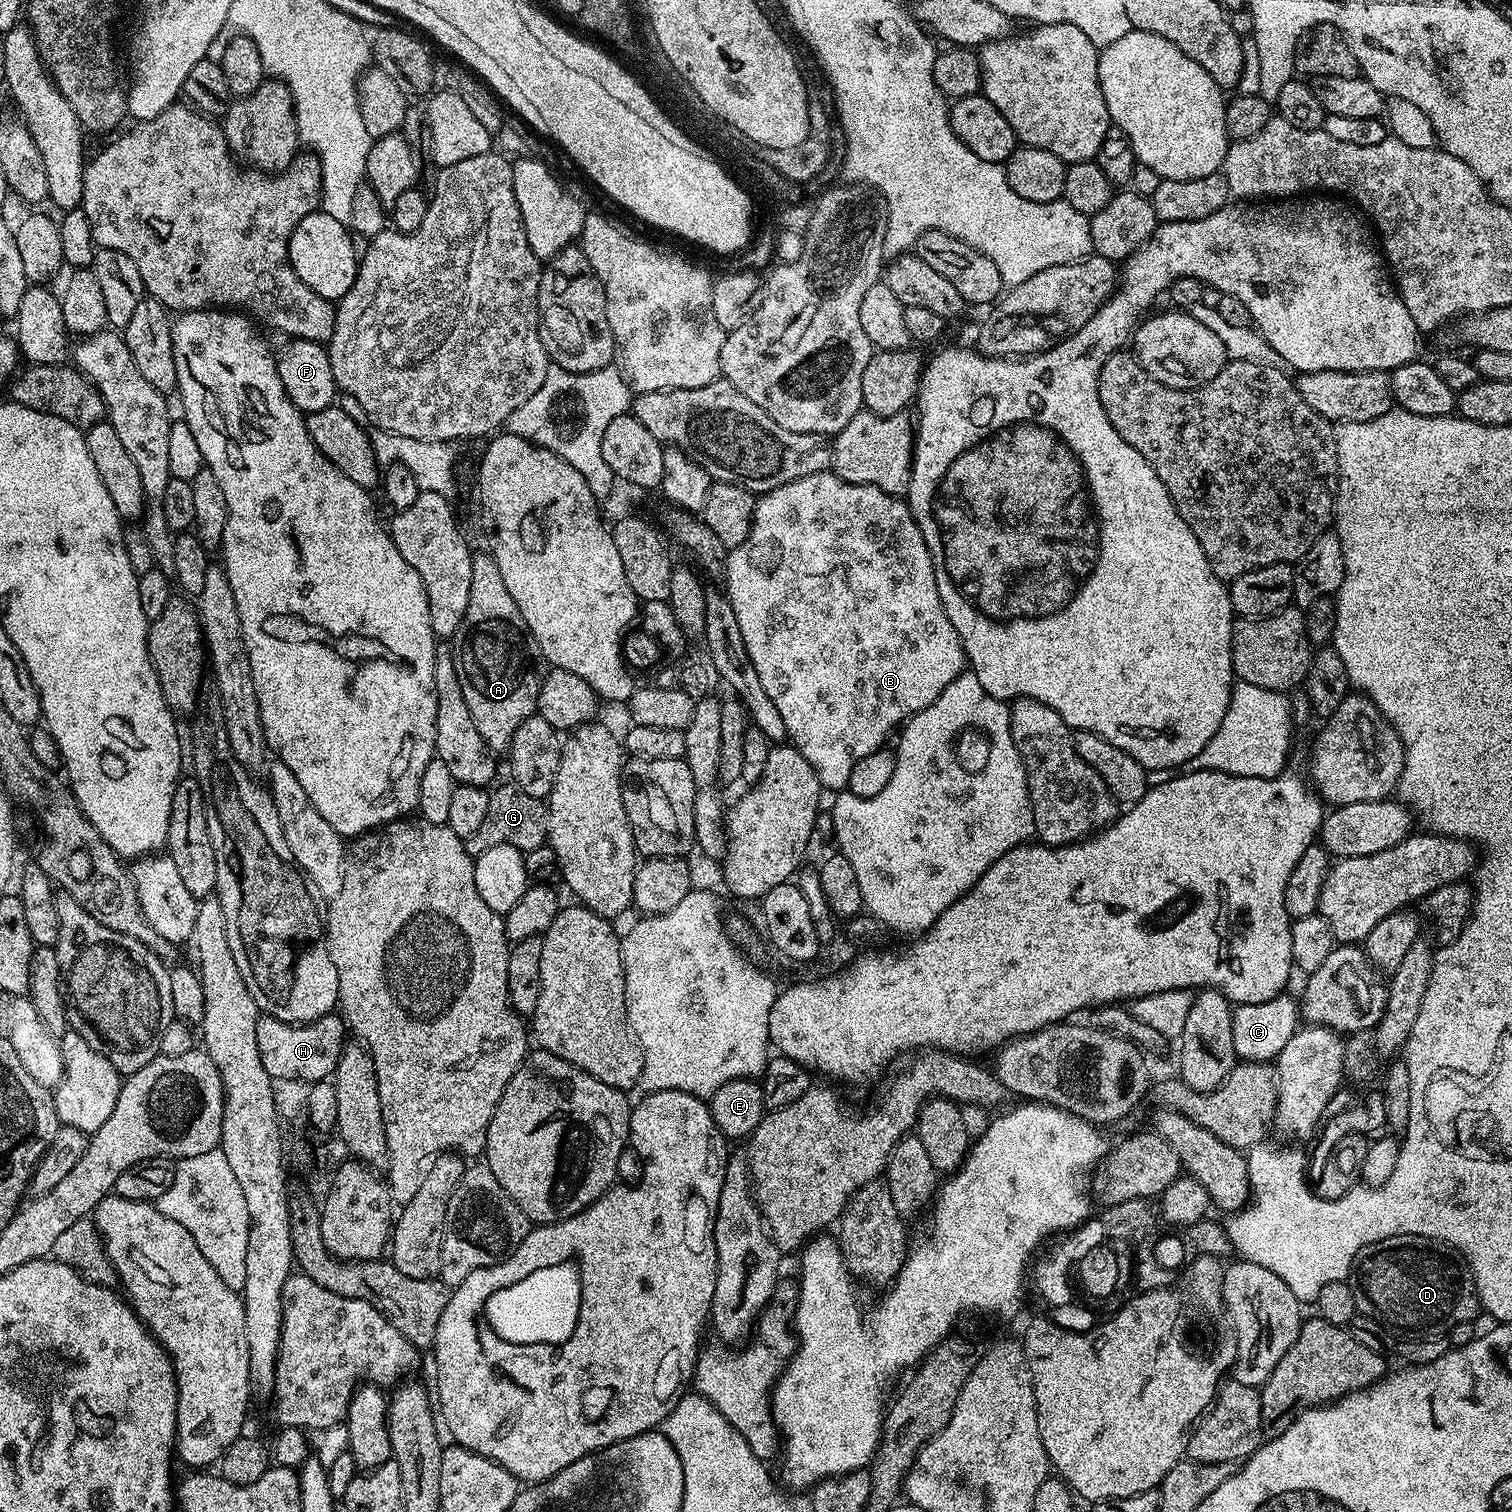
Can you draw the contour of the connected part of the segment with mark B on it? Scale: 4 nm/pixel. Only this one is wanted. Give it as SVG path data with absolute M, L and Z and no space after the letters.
M825 470L763 493L752 511L752 525L747 538L727 553L722 584L730 606L734 606L738 627L742 630L742 642L746 642L746 654L750 654L750 662L754 662L754 670L758 670L758 679L766 694L770 694L770 702L778 706L782 722L786 722L792 747L798 749L810 766L814 766L821 789L847 789L856 772L856 764L874 755L887 742L892 728L894 732L914 714L926 710L926 706L930 706L930 702L934 702L934 698L938 698L938 694L942 694L954 678L966 671L968 656L964 653L962 638L958 638L958 630L954 630L950 618L946 618L944 603L938 594L938 582L934 578L934 562L922 538L922 530L918 530L914 522L907 499L883 492L878 486L851 484L835 472Z

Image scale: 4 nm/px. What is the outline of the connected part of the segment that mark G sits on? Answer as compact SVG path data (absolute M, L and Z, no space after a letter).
M507 782L501 788L493 787L488 792L486 819L474 834L464 840L464 848L468 855L475 858L481 856L490 846L509 844L527 854L546 844L548 839L548 810L544 800L526 794L515 783Z

